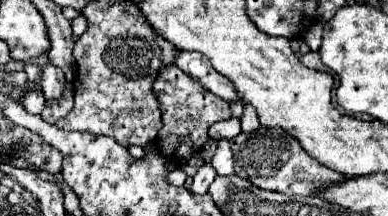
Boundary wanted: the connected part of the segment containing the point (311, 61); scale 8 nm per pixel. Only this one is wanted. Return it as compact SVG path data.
M309 52L309 54L301 56L299 60L301 60L303 66L307 66L307 68L311 68L311 70L321 70L321 72L327 72L327 70L329 70L329 68L321 62L321 58L319 58L317 52Z

